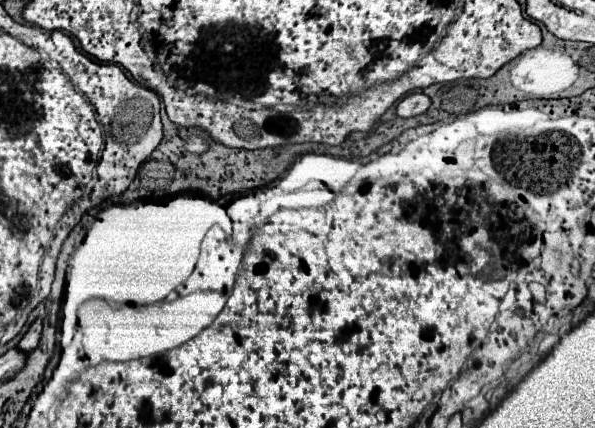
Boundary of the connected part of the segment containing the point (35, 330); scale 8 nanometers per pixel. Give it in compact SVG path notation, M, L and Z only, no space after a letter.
M35 320L35 322L29 326L27 334L19 340L17 348L19 348L21 352L29 354L29 352L31 352L31 350L35 350L35 346L39 344L39 338L41 338L41 320Z

